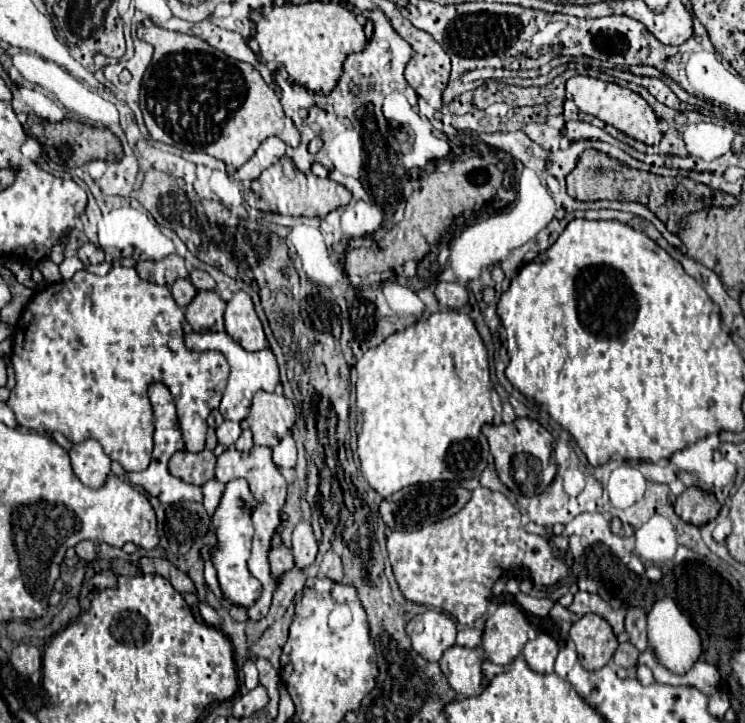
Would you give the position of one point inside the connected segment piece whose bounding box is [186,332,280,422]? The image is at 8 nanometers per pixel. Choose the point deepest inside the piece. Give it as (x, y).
(251, 371)

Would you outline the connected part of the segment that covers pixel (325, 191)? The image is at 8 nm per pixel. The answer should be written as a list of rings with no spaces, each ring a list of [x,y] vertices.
[[[280,162],[266,168],[257,180],[261,187],[257,193],[260,198],[270,206],[272,212],[286,214],[286,216],[318,216],[318,218],[324,218],[328,212],[332,212],[340,206],[346,206],[352,198],[352,194],[344,186],[332,182],[330,178],[318,178],[312,172],[306,176],[298,170],[294,170],[294,174],[290,176]]]

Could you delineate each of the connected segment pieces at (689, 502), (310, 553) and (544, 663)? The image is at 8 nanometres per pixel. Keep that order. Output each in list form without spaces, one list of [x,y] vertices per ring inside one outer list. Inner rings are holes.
[[[696,486],[692,488],[686,488],[678,498],[676,498],[676,504],[674,504],[674,510],[676,514],[684,520],[684,522],[690,522],[694,526],[704,526],[708,524],[710,520],[714,520],[720,512],[720,504],[718,500],[714,498],[714,494],[710,492],[704,492]]]
[[[300,522],[292,534],[292,554],[294,554],[294,566],[304,570],[310,566],[316,558],[318,544],[312,534],[312,526],[308,522]]]
[[[538,634],[538,638],[526,642],[526,646],[522,648],[522,658],[534,672],[548,674],[554,672],[552,664],[556,660],[556,652],[558,652],[556,640],[550,638],[548,634]]]

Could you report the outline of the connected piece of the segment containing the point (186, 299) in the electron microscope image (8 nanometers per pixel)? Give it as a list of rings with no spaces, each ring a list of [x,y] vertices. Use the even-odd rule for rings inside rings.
[[[176,280],[176,284],[170,288],[172,290],[172,296],[174,296],[174,300],[176,300],[176,304],[178,306],[188,306],[190,302],[192,302],[192,298],[196,296],[196,288],[192,288],[192,282],[190,280]]]

